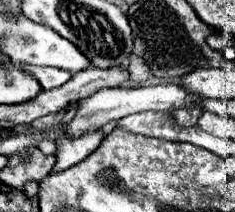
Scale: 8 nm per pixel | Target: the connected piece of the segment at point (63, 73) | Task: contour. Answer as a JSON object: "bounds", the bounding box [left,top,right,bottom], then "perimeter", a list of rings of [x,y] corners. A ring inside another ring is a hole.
{"bounds":[21,66,71,90],"perimeter":[[[21,66],[21,70],[25,70],[27,74],[31,74],[33,78],[37,78],[37,82],[43,86],[43,90],[51,90],[57,86],[63,86],[63,82],[67,82],[71,78],[71,72],[67,70],[59,70],[59,68],[51,68],[51,66]]]}

